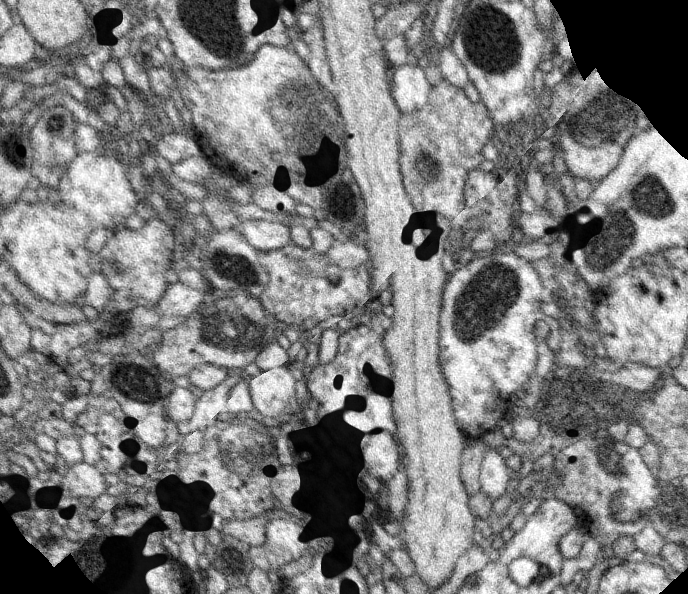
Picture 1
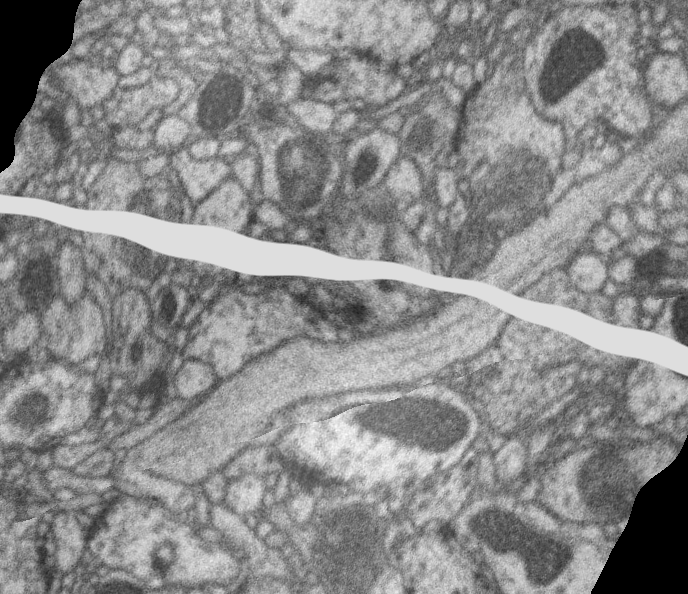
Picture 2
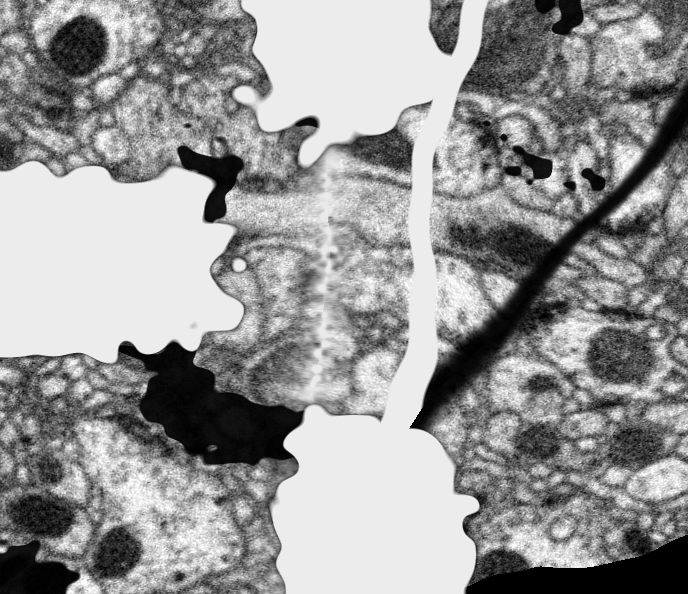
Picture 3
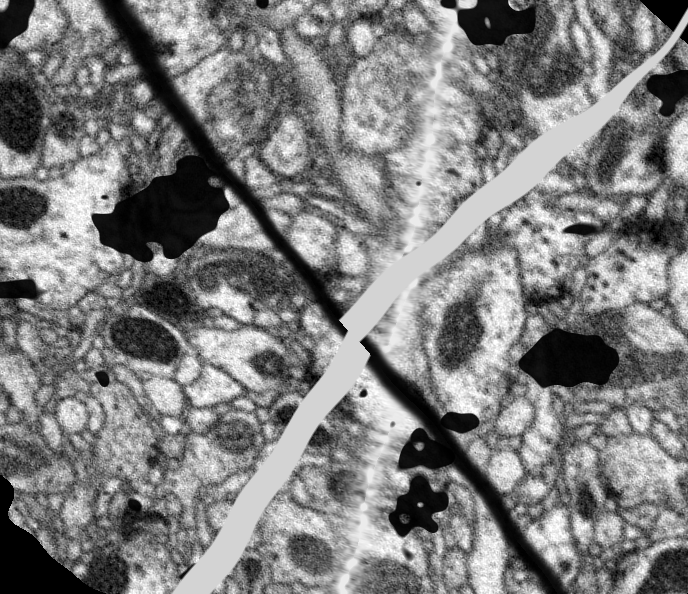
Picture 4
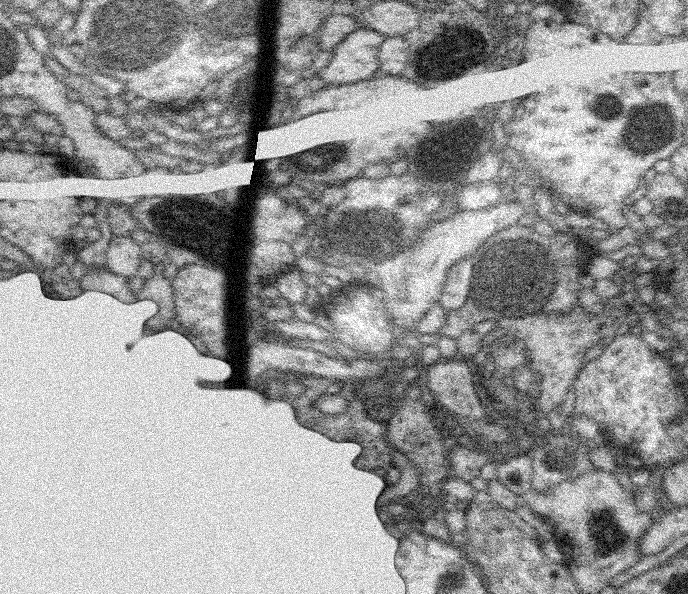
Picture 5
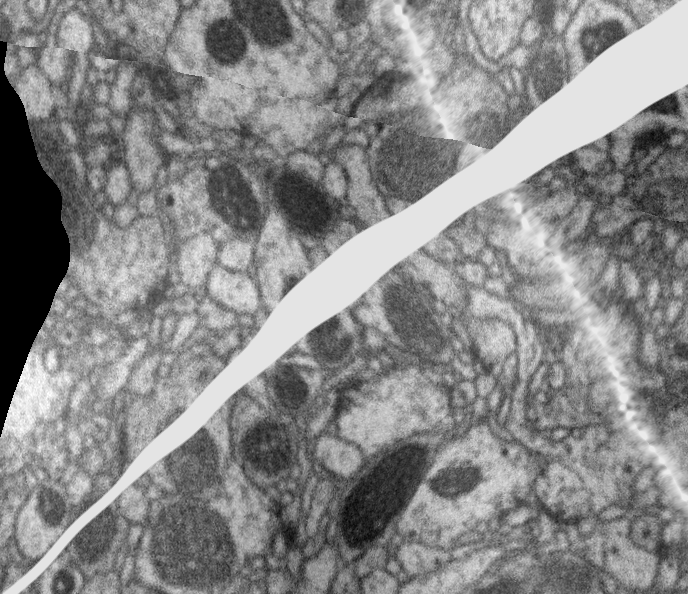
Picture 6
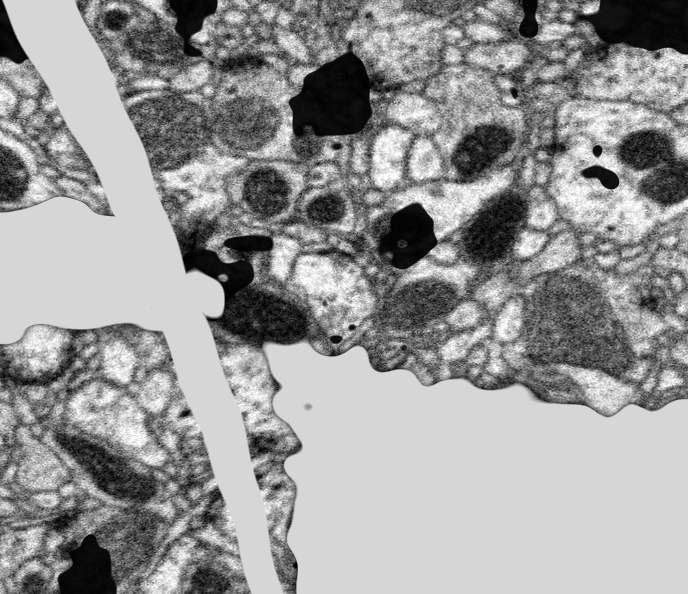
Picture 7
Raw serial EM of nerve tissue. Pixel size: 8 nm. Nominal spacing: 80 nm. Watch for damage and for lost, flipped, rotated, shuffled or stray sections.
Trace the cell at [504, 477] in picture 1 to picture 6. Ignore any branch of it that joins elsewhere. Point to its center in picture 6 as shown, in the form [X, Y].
[380, 586]

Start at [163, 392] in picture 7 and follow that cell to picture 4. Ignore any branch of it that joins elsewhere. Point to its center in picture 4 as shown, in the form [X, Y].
[512, 420]

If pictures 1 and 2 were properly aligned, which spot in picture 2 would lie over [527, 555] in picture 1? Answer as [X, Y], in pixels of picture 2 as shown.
[180, 555]

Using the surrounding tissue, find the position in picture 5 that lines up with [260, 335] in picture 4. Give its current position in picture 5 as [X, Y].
[333, 175]

